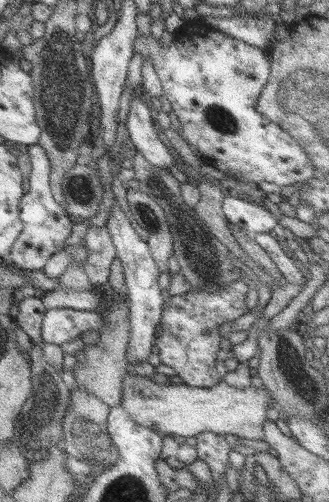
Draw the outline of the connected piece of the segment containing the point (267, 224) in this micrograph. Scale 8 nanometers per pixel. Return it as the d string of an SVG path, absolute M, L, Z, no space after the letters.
M230 195L222 199L220 211L228 223L239 226L248 236L268 233L277 224L273 214L266 211L265 207Z

